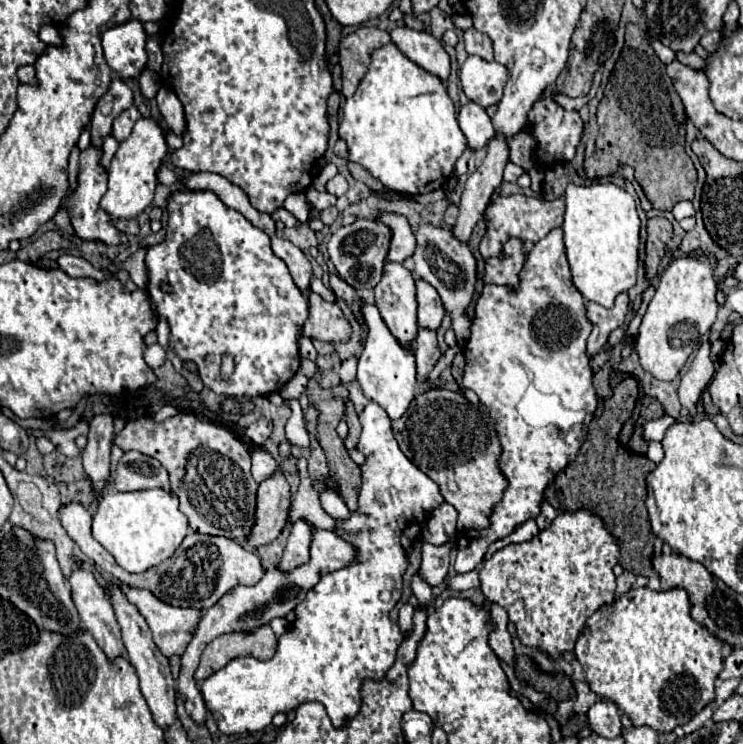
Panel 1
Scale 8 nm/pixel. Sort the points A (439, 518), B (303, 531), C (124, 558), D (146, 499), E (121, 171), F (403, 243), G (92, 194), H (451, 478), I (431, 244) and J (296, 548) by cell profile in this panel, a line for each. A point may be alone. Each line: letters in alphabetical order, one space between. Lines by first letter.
A
B J
C D
E
F
G
H
I

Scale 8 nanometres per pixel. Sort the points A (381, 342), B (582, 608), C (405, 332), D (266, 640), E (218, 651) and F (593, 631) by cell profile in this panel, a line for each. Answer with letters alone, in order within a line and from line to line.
A
B
C
D E
F

